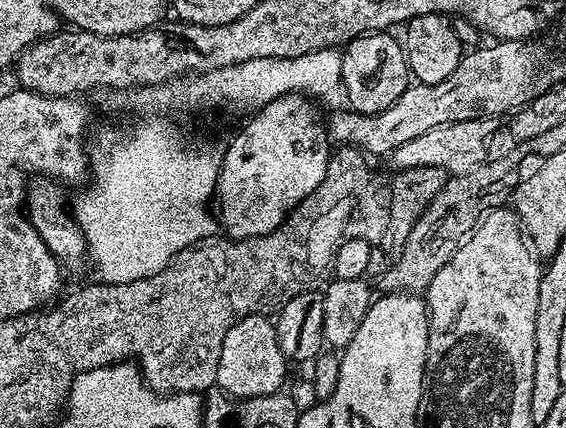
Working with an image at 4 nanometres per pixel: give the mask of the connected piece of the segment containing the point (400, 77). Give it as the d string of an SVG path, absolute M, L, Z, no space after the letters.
M388 32L364 34L343 47L342 60L342 91L348 97L347 105L360 114L377 114L402 96L410 85L408 61L404 55L404 47L399 41L392 39Z

